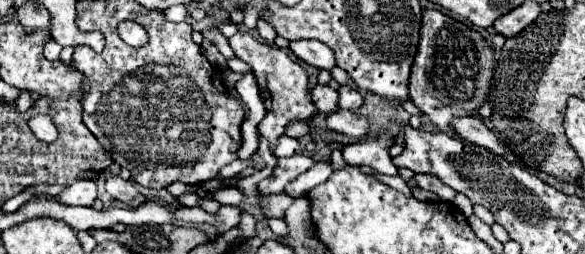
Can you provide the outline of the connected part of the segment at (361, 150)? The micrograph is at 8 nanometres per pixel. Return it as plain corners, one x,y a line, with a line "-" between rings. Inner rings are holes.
382,130
374,138
360,140
356,144
350,144
344,148
344,160
346,164
352,166
372,166
380,174
390,174
396,176
398,168
392,164
390,156
390,146
394,142
394,136
388,130

